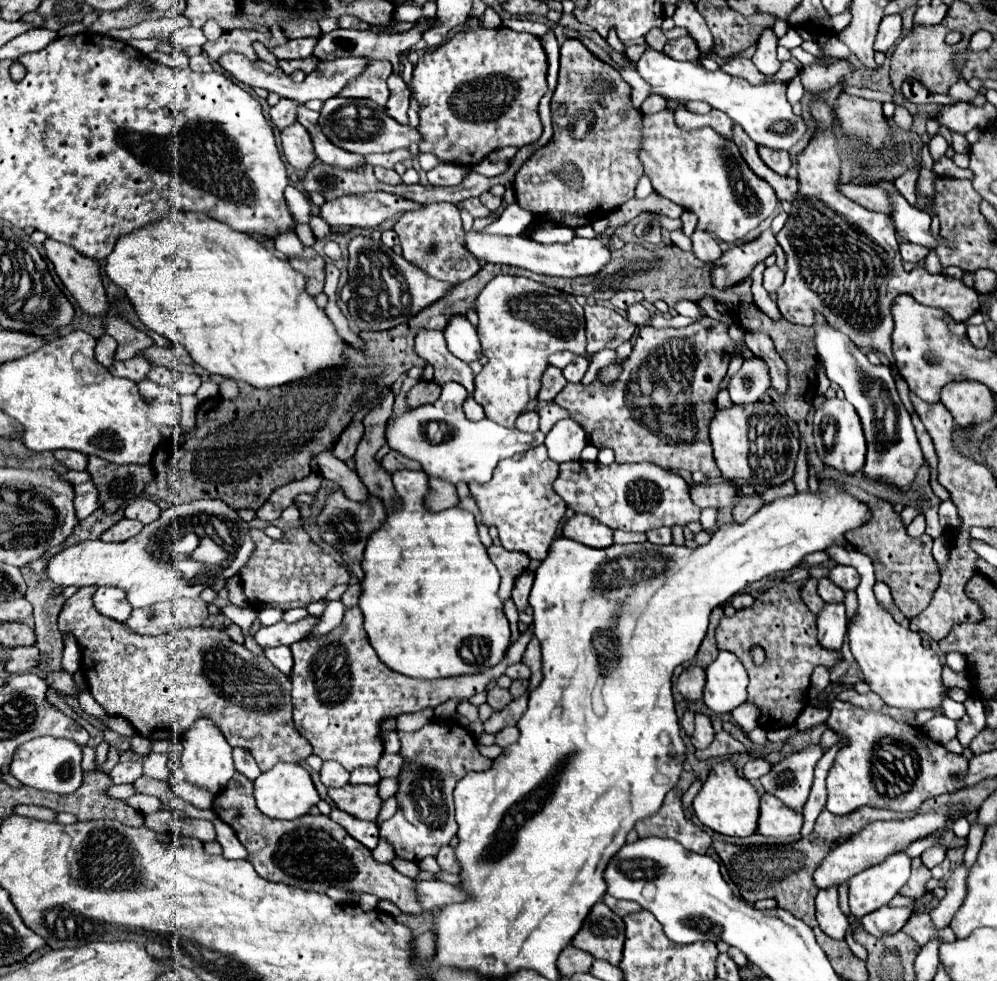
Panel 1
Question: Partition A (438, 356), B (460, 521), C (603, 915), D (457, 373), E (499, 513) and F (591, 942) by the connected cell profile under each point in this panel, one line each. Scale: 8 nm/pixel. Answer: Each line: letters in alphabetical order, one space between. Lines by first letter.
A D
B
C F
E

